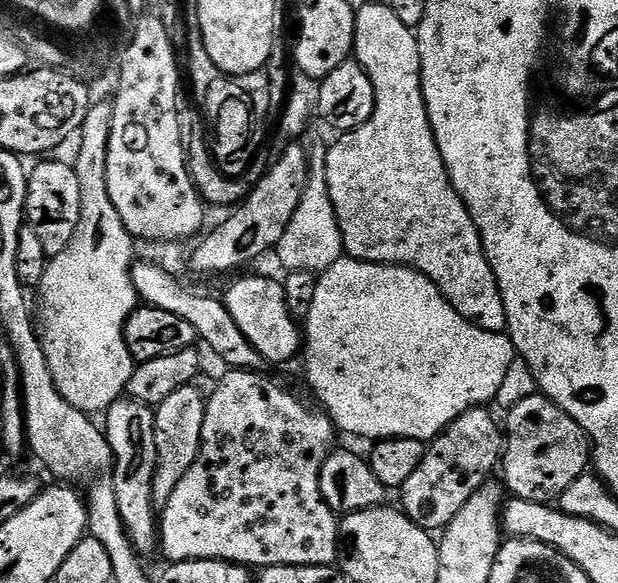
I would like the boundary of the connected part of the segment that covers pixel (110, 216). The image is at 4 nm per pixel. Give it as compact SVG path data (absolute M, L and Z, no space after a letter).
M112 102L92 105L81 126L75 162L81 190L79 225L71 245L50 258L39 288L41 308L35 311L41 348L55 385L68 403L86 413L108 411L116 399L126 394L135 370L135 361L125 344L125 323L139 305L133 284L135 238L124 227L107 191L112 113Z

